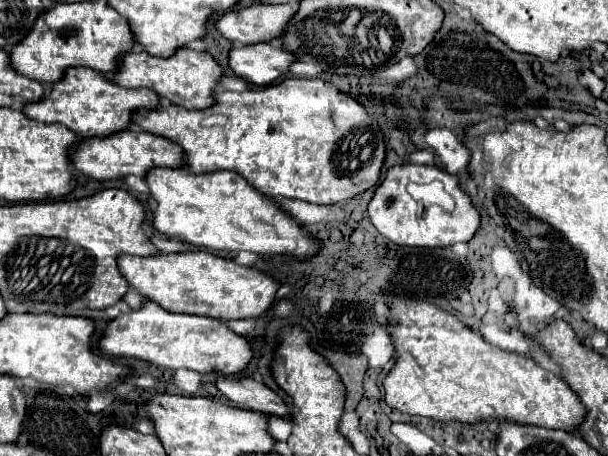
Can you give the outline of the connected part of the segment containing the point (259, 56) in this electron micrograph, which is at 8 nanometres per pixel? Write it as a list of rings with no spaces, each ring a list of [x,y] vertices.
[[[269,42],[233,46],[229,50],[229,68],[255,86],[269,86],[285,76],[291,62],[295,62],[293,54]]]

